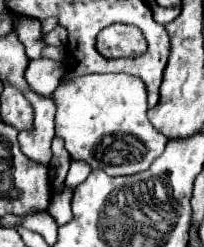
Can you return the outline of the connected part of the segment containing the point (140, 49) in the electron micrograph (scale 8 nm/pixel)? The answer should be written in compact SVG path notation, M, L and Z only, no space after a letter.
M114 23L104 27L98 33L96 49L102 57L114 59L114 57L136 57L142 55L148 49L148 43L144 39L144 33L135 26Z

